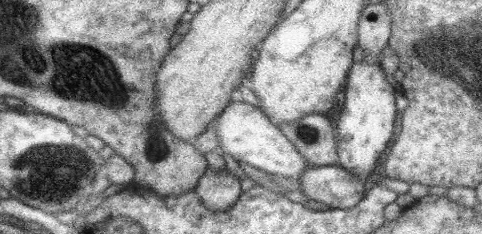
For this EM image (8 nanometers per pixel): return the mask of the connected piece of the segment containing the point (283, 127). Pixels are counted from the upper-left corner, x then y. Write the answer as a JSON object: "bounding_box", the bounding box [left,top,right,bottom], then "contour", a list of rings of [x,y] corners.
{"bounding_box":[277,113,339,167],"contour":[[[309,113],[277,126],[312,167],[324,167],[337,164],[339,158],[338,139],[330,120],[324,114]]]}

